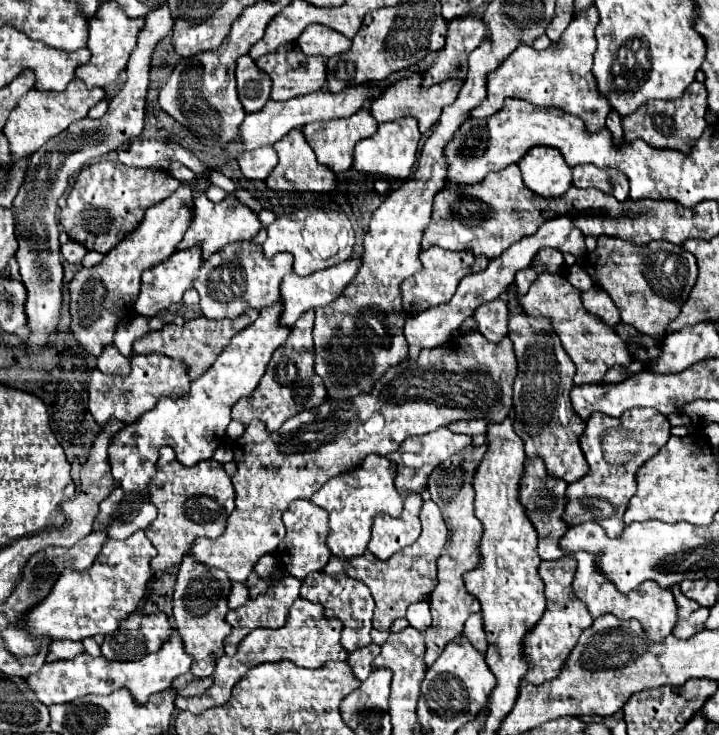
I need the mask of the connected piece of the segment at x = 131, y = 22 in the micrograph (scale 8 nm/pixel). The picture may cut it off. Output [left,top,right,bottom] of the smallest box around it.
[75,1,145,89]

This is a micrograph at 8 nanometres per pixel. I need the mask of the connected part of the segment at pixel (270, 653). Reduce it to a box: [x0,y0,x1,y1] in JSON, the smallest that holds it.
[175,599,347,715]

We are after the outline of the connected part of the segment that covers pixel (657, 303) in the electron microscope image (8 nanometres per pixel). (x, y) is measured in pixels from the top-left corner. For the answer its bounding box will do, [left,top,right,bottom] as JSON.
[579,237,697,335]

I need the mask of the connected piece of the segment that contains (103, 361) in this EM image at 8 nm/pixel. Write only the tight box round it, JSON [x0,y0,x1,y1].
[97,345,131,375]

